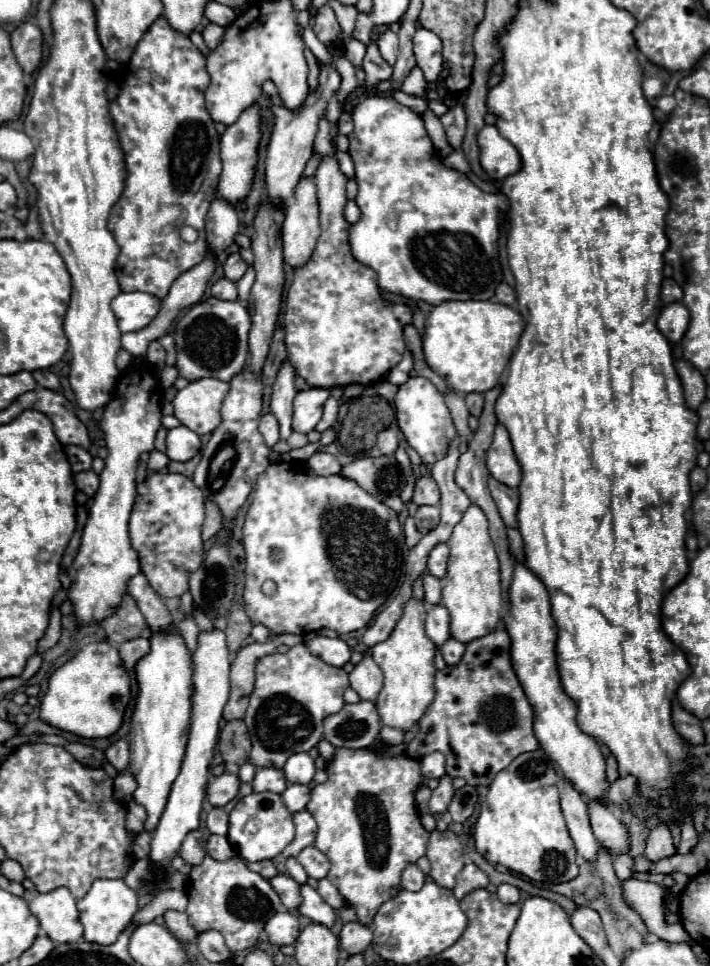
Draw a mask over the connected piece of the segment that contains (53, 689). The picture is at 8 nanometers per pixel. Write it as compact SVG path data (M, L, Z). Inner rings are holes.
M95 641L85 645L71 661L49 677L49 689L41 699L39 717L47 725L77 737L99 739L119 731L129 701L131 677L119 657L119 649L109 641Z

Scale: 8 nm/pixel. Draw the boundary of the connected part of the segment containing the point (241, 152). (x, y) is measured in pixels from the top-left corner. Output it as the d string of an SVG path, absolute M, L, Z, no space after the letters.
M253 103L221 135L223 171L219 175L219 183L217 183L217 189L215 189L215 193L217 193L219 199L235 205L237 201L243 201L249 195L251 185L253 185L253 177L255 177L255 167L257 167L259 139L261 139L261 107L257 103Z

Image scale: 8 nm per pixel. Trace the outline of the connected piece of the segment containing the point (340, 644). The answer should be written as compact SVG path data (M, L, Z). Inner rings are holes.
M317 635L315 639L311 639L307 643L307 647L309 647L309 651L313 655L321 657L325 663L335 665L335 667L343 667L349 661L349 657L351 657L349 645L343 639L339 639L339 637L329 639L325 635Z

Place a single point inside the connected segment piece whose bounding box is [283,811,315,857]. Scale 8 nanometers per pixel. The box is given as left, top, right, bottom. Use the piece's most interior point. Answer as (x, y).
(304, 824)

